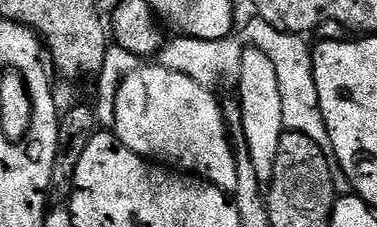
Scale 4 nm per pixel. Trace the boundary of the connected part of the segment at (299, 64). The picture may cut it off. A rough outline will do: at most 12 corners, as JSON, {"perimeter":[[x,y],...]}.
{"perimeter":[[253,18],[236,38],[174,37],[164,70],[202,84],[236,83],[245,45],[275,68],[282,127],[322,123],[302,35]]}

